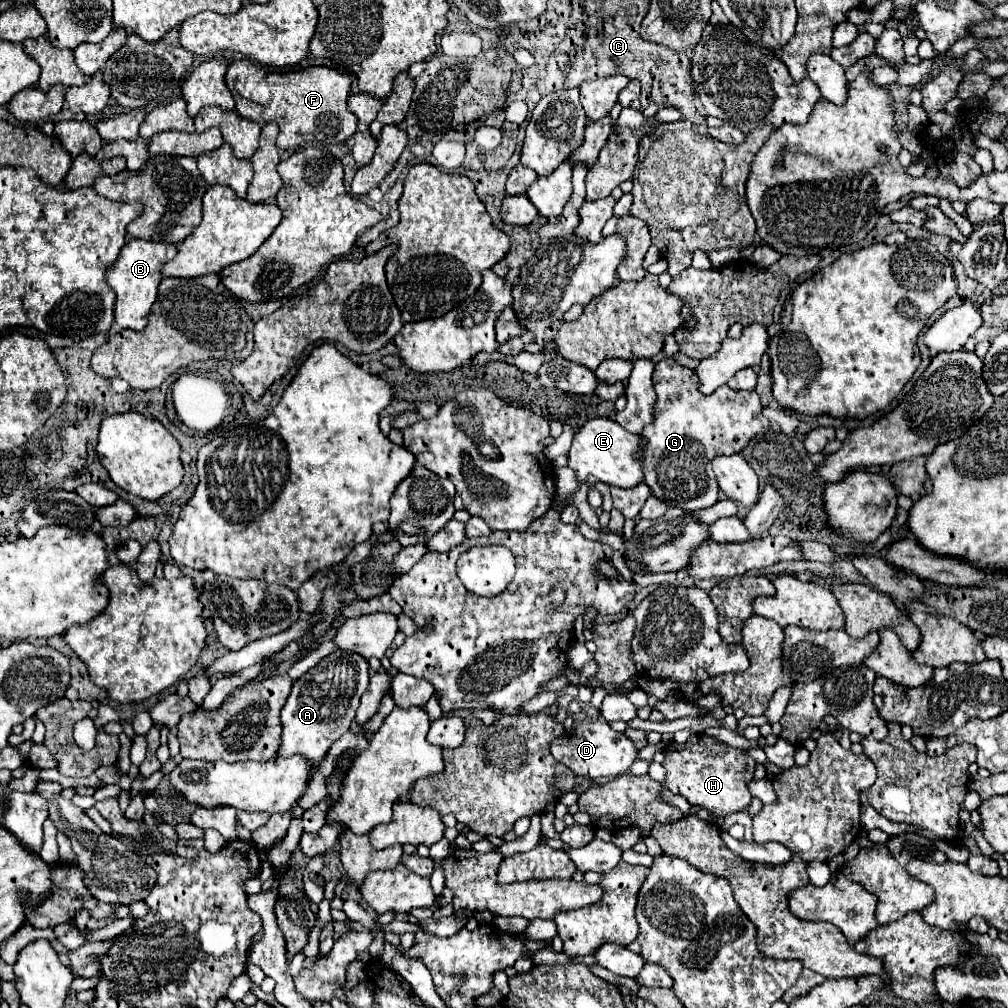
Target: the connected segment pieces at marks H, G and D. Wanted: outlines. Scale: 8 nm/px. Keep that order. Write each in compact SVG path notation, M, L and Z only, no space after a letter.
M693 734L685 744L667 744L665 748L665 760L663 760L663 768L665 768L665 784L673 794L683 796L691 806L699 806L705 808L709 814L713 816L729 816L733 812L741 812L747 810L751 804L751 794L749 794L749 780L753 778L755 772L755 760L751 756L747 756L747 750L739 750L733 746L723 744L717 738L711 738L707 734Z
M663 358L655 366L653 386L657 390L655 420L641 432L641 436L647 440L647 444L641 446L641 468L645 474L643 482L651 488L653 496L669 506L683 508L685 512L709 508L719 500L719 486L715 474L711 472L711 460L723 452L741 452L753 436L761 436L769 430L769 420L761 412L763 406L759 394L721 386L711 396L703 396L695 384L695 374L689 368L675 364L671 358Z
M585 720L575 724L571 730L565 730L563 736L555 738L551 744L551 756L565 764L571 772L585 778L611 778L625 774L633 760L637 758L635 744L625 736L615 732L605 720Z

